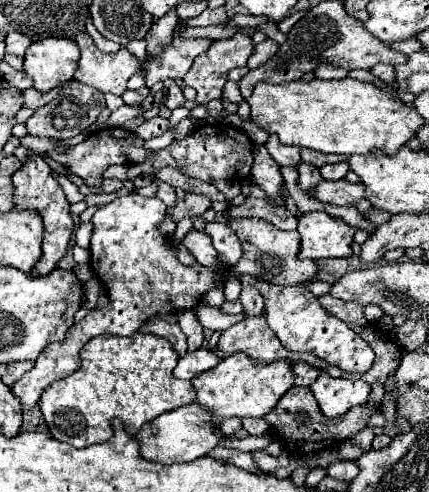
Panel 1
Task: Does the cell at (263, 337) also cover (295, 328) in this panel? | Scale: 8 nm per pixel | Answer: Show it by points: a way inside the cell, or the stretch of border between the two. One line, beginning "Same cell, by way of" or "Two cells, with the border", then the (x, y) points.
Two cells, with the border (264, 313), (271, 330), (277, 335), (277, 338), (285, 348), (295, 352), (314, 353), (314, 355), (327, 361), (330, 365), (335, 366)

